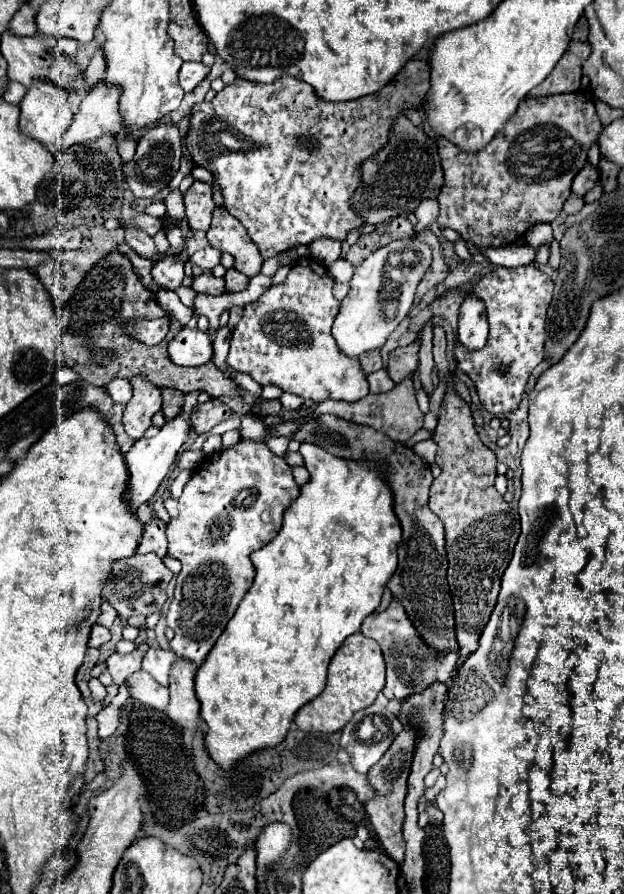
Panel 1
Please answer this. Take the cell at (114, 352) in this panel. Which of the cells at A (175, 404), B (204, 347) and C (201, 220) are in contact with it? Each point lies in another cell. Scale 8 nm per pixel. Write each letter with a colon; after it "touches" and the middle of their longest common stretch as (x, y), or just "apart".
A: touches (174, 388)
B: touches (179, 365)
C: apart

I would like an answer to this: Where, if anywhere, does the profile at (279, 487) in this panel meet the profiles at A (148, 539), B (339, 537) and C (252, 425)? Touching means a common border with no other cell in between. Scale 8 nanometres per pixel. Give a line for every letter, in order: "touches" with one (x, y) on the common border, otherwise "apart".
A: touches (166, 539)
B: touches (253, 577)
C: touches (254, 439)

